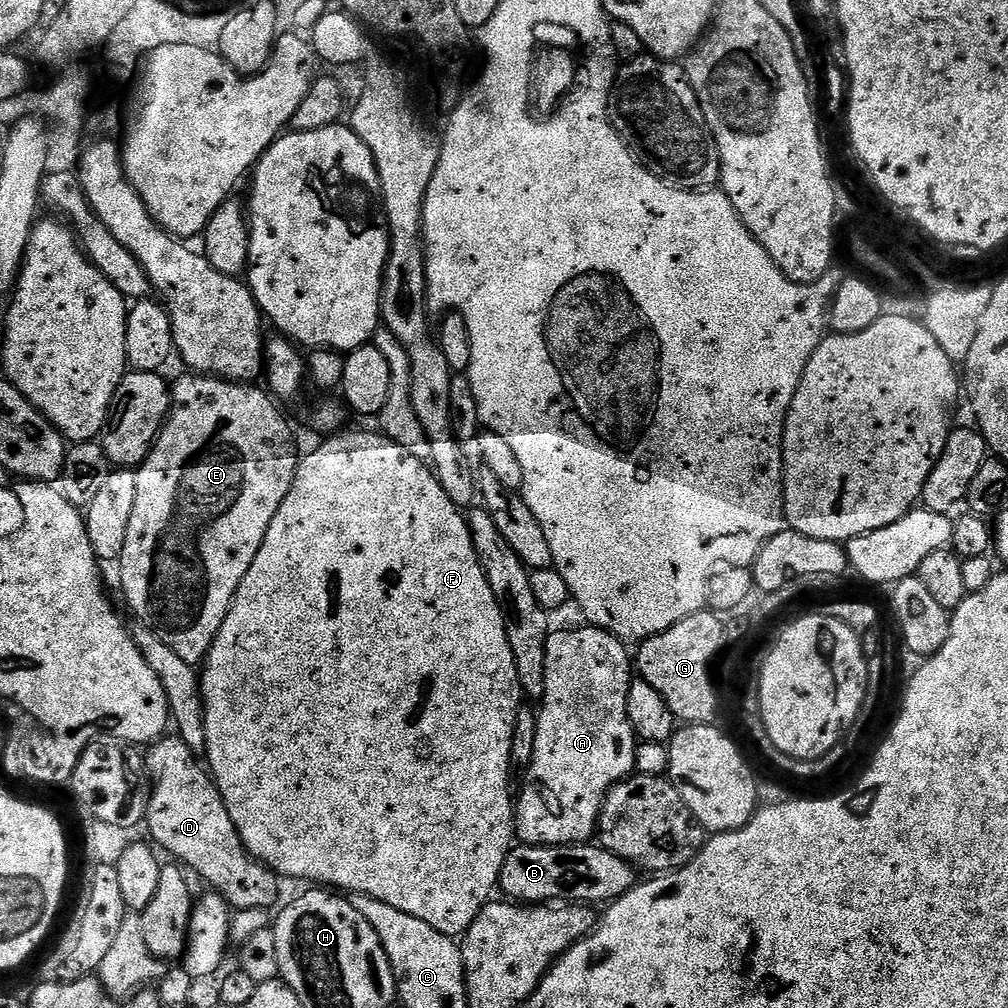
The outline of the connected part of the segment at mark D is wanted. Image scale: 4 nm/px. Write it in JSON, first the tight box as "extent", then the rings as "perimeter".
{"extent":[146,739,281,912],"perimeter":[[[168,739],[157,740],[146,752],[146,776],[149,781],[152,779],[152,797],[146,800],[146,829],[153,836],[151,839],[161,849],[164,847],[172,855],[169,857],[183,865],[189,873],[197,872],[212,887],[209,889],[228,903],[229,909],[241,912],[255,908],[271,909],[271,904],[280,896],[281,881],[272,869],[254,859],[246,850],[234,822],[230,822],[230,810],[226,810],[222,794],[205,765],[196,761],[199,760],[197,753],[192,752],[184,740]]]}

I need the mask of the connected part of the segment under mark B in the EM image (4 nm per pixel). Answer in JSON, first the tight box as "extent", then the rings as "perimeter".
{"extent":[499,842,638,906],"perimeter":[[[592,842],[583,844],[559,844],[558,846],[542,846],[541,844],[520,844],[508,853],[502,866],[499,891],[505,892],[512,902],[523,902],[533,906],[544,906],[549,902],[579,902],[584,906],[607,905],[620,896],[626,895],[638,883],[637,869],[627,864],[622,858],[610,854],[605,848]]]}

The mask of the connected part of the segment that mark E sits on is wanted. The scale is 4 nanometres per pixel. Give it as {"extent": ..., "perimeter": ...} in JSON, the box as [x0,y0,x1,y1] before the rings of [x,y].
{"extent":[118,374,296,666],"perimeter":[[[187,374],[177,384],[171,385],[172,410],[168,413],[167,420],[153,444],[150,454],[145,458],[143,464],[135,469],[138,478],[138,495],[134,502],[134,514],[130,514],[130,530],[126,530],[126,550],[122,550],[118,567],[120,567],[120,584],[124,587],[124,596],[132,607],[135,619],[152,628],[182,662],[193,666],[204,663],[204,657],[208,655],[210,646],[222,626],[226,622],[226,614],[232,605],[234,594],[246,578],[250,570],[250,562],[258,554],[262,546],[262,538],[266,538],[266,530],[270,530],[270,522],[274,522],[274,514],[278,514],[278,506],[290,494],[290,486],[296,477],[296,440],[292,437],[292,428],[284,421],[282,413],[276,409],[277,401],[263,387],[252,388],[251,383],[237,382],[235,380],[222,380],[218,376],[207,374]]]}

